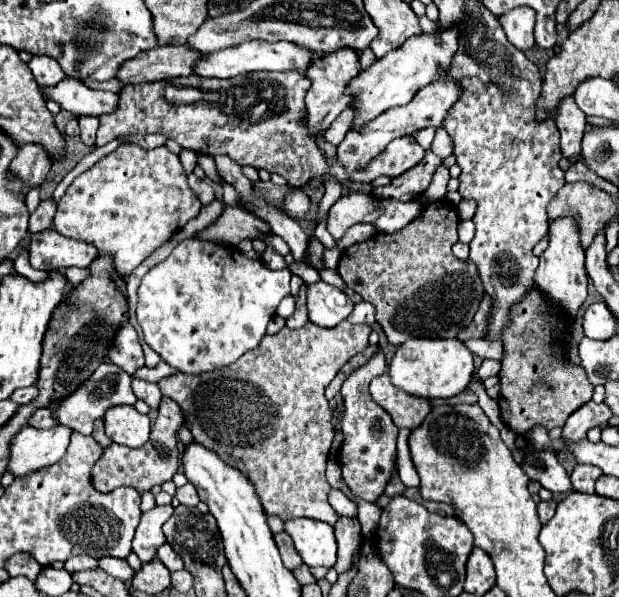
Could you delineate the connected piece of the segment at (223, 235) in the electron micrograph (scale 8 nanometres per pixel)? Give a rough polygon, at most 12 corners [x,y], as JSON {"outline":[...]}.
{"outline":[[241,205],[221,217],[197,239],[237,247],[243,239],[271,233],[265,221]]}

